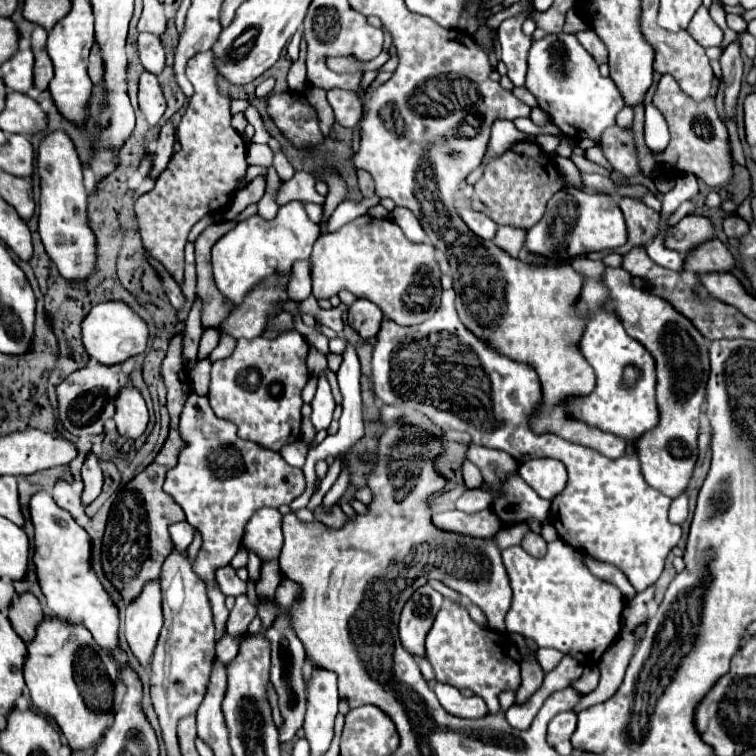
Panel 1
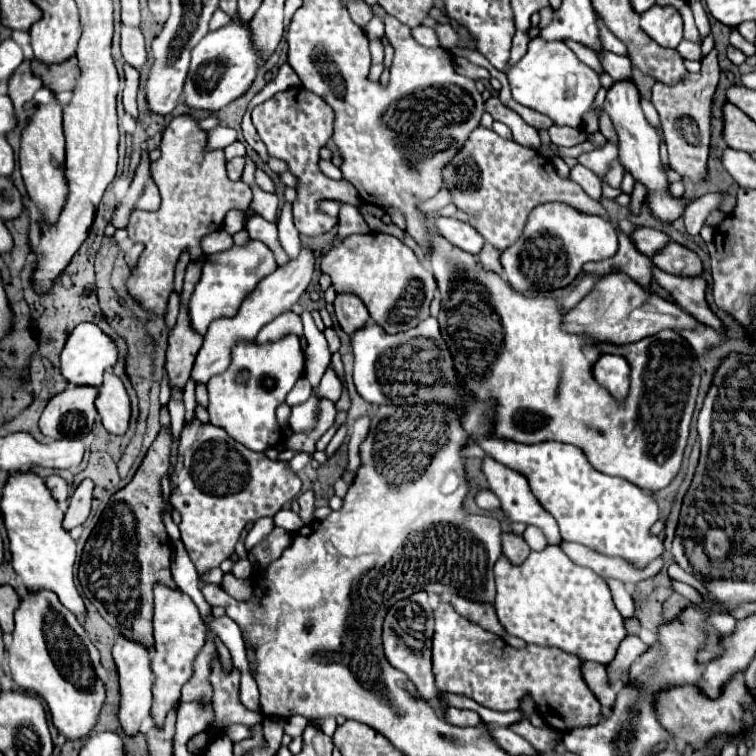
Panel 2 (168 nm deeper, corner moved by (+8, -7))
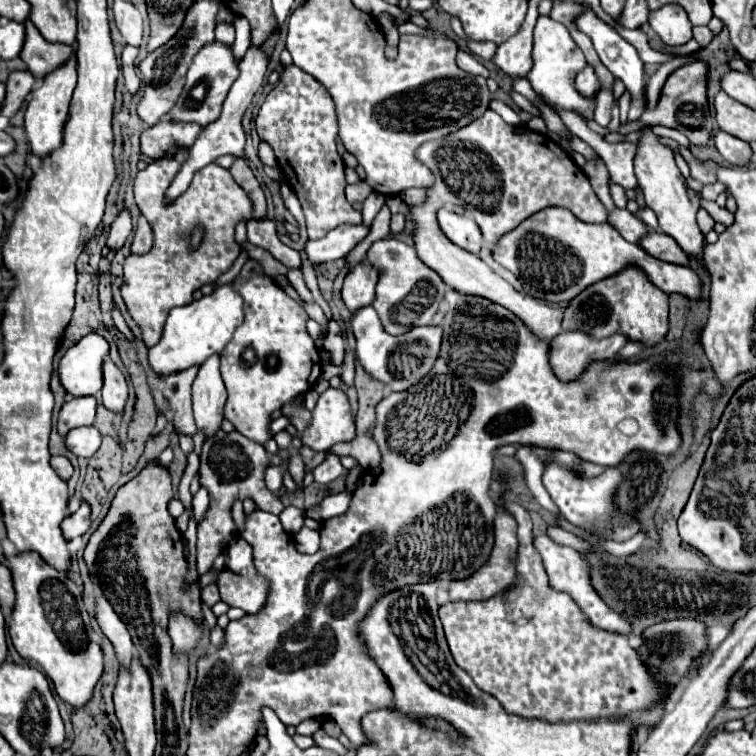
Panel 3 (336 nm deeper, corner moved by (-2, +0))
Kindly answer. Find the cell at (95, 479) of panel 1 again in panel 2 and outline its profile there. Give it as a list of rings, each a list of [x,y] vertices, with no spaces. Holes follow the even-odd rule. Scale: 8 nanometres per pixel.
[[[84,479],[76,487],[76,491],[70,499],[70,507],[66,511],[66,517],[64,517],[64,529],[66,531],[70,531],[72,527],[82,525],[88,519],[90,503],[92,503],[92,491],[94,491],[94,483],[90,479]]]

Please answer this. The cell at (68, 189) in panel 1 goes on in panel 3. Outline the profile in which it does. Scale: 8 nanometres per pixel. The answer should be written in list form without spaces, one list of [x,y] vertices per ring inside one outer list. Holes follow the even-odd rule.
[[[76,48],[72,50],[72,56],[68,58],[66,64],[48,72],[38,82],[38,88],[32,90],[32,96],[26,108],[26,132],[28,132],[28,142],[32,146],[34,156],[44,158],[48,152],[52,152],[54,148],[62,144],[64,124],[68,118],[68,104],[70,104],[74,88],[76,88]]]

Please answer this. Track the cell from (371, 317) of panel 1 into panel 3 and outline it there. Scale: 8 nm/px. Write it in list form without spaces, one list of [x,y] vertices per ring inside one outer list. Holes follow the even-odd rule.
[[[362,260],[346,274],[342,300],[350,312],[356,312],[358,308],[372,304],[376,296],[374,292],[376,282],[378,282],[378,270],[368,260]]]

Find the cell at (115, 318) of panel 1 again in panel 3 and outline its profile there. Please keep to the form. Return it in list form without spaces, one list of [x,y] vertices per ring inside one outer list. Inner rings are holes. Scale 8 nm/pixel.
[[[90,332],[72,346],[58,364],[60,384],[70,396],[100,396],[102,360],[108,354],[108,342]]]

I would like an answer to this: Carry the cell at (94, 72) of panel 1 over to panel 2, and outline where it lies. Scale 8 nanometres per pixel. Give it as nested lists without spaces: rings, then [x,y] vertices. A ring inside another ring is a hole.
[[[70,57],[62,65],[50,65],[50,67],[32,59],[32,69],[34,69],[34,73],[38,73],[42,77],[44,85],[48,89],[52,89],[54,93],[72,91],[72,87],[76,85],[76,79],[78,79],[78,59],[76,57]]]

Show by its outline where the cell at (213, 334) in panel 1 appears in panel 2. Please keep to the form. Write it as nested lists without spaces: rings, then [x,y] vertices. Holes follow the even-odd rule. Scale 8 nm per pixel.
[[[190,379],[184,387],[184,403],[186,403],[186,421],[188,419],[194,419],[194,405],[196,405],[196,399],[194,399],[194,379]]]

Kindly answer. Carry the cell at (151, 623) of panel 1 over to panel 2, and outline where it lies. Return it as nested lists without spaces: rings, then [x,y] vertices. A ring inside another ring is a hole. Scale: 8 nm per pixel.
[[[118,633],[118,639],[114,643],[112,649],[112,657],[116,661],[118,667],[118,675],[120,675],[120,693],[122,693],[122,701],[120,701],[120,723],[124,727],[124,731],[128,735],[134,735],[140,731],[142,721],[148,717],[150,713],[150,705],[152,705],[152,671],[150,671],[150,649],[144,647],[144,643],[136,643],[124,635]]]

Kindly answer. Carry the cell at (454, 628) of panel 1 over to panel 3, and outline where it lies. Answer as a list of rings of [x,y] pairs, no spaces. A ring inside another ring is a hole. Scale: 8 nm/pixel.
[[[504,502],[504,508],[518,522],[518,556],[516,556],[516,580],[520,580],[520,598],[516,598],[516,586],[506,594],[492,596],[480,602],[448,602],[440,608],[440,620],[456,664],[466,670],[474,684],[496,696],[506,712],[540,718],[546,722],[566,720],[590,720],[602,716],[624,716],[626,712],[644,710],[664,698],[664,688],[654,684],[648,668],[642,664],[638,652],[628,646],[628,636],[616,632],[600,632],[594,628],[582,610],[566,592],[554,592],[550,588],[542,558],[534,548],[530,514],[514,502]]]

